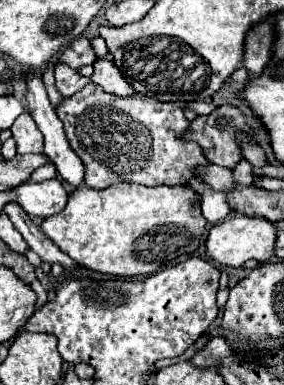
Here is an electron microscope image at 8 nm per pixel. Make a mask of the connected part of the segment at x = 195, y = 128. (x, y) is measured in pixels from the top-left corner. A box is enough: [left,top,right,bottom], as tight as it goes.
[182,106,248,168]

